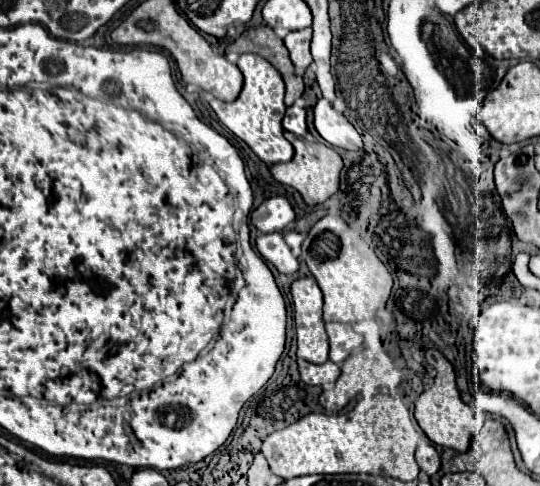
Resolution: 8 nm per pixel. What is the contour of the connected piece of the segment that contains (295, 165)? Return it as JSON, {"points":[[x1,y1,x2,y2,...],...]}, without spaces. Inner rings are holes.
{"points":[[285,131,285,137,293,145,295,155,287,163,271,165,271,175,279,183,291,185,293,189,297,189,307,205,319,205,325,199,329,199,333,193,337,193,337,189,339,189,339,173,343,169,343,161,339,157,339,153,335,149,323,145,323,143,307,143,301,137,293,139,293,133,287,133,287,131]]}

